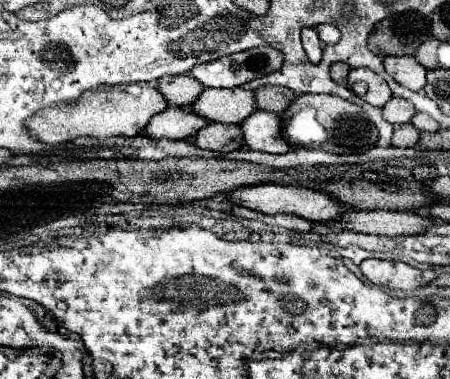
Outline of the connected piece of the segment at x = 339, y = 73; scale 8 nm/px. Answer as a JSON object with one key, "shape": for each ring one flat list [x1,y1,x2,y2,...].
{"shape":[[334,63,330,67,330,77,338,83,338,85,346,85,346,75,348,75,350,67,346,63]]}

